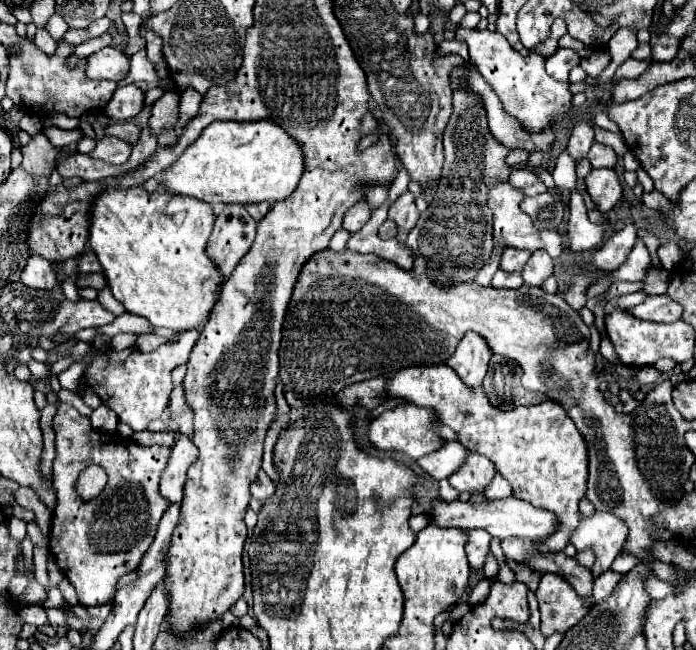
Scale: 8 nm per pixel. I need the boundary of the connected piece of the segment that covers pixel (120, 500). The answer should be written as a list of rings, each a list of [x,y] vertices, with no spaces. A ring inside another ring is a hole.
[[[59,402],[53,428],[57,432],[57,456],[53,462],[57,506],[49,532],[49,550],[61,572],[75,586],[79,604],[101,606],[113,598],[117,578],[131,572],[143,560],[157,524],[169,508],[169,502],[159,492],[159,480],[171,450],[167,446],[143,448],[117,432],[101,434],[91,428],[89,418],[63,402]],[[89,464],[105,468],[109,480],[97,498],[81,500],[73,486],[79,472]]]

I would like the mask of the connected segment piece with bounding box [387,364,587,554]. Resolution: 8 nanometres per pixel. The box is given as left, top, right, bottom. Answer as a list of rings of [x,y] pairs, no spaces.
[[[413,366],[399,370],[389,376],[387,382],[387,398],[407,398],[415,406],[429,408],[437,414],[437,418],[447,424],[451,430],[457,432],[457,440],[473,452],[485,454],[489,460],[493,460],[495,470],[509,480],[513,486],[513,496],[523,498],[537,508],[545,508],[549,512],[555,512],[557,522],[561,528],[543,541],[534,541],[535,550],[541,554],[547,552],[563,552],[565,546],[571,542],[571,534],[579,526],[579,502],[587,492],[587,444],[583,436],[577,432],[575,424],[567,416],[567,412],[555,404],[555,402],[543,402],[539,406],[519,406],[515,410],[499,410],[493,406],[483,390],[483,386],[471,388],[461,382],[461,378],[451,370],[449,366]]]

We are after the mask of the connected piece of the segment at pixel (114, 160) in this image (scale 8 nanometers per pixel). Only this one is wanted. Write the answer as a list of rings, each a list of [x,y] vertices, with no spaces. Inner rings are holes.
[[[103,136],[97,140],[97,146],[89,156],[109,164],[125,164],[131,156],[131,150],[133,150],[133,144],[127,140],[121,140],[115,136]]]

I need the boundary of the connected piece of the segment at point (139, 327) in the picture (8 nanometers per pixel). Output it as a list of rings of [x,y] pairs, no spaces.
[[[125,312],[123,316],[115,318],[115,322],[99,328],[99,334],[105,334],[109,338],[113,338],[115,334],[121,334],[121,332],[127,332],[127,334],[153,334],[155,326],[149,320],[141,318],[141,316]]]

